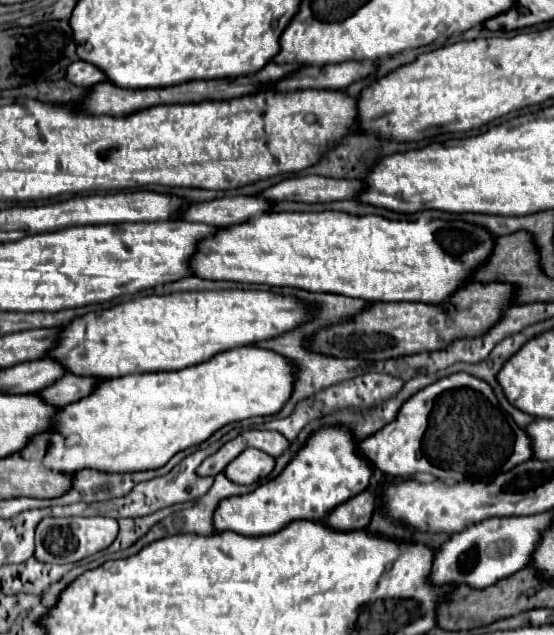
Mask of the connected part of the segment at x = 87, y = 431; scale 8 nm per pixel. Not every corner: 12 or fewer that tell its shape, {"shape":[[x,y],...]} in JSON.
{"shape":[[254,345],[98,383],[44,453],[66,473],[158,469],[278,413],[292,365]]}

